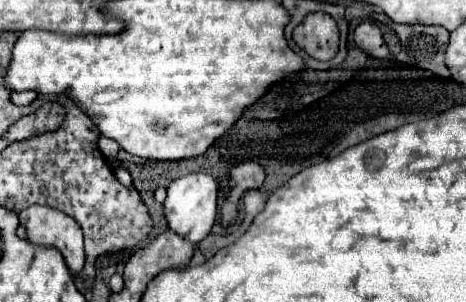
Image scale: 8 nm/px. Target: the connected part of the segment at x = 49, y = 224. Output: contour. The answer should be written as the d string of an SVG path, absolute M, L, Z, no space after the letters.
M30 205L18 217L26 227L28 241L58 247L72 273L84 269L82 229L70 215L44 205Z

